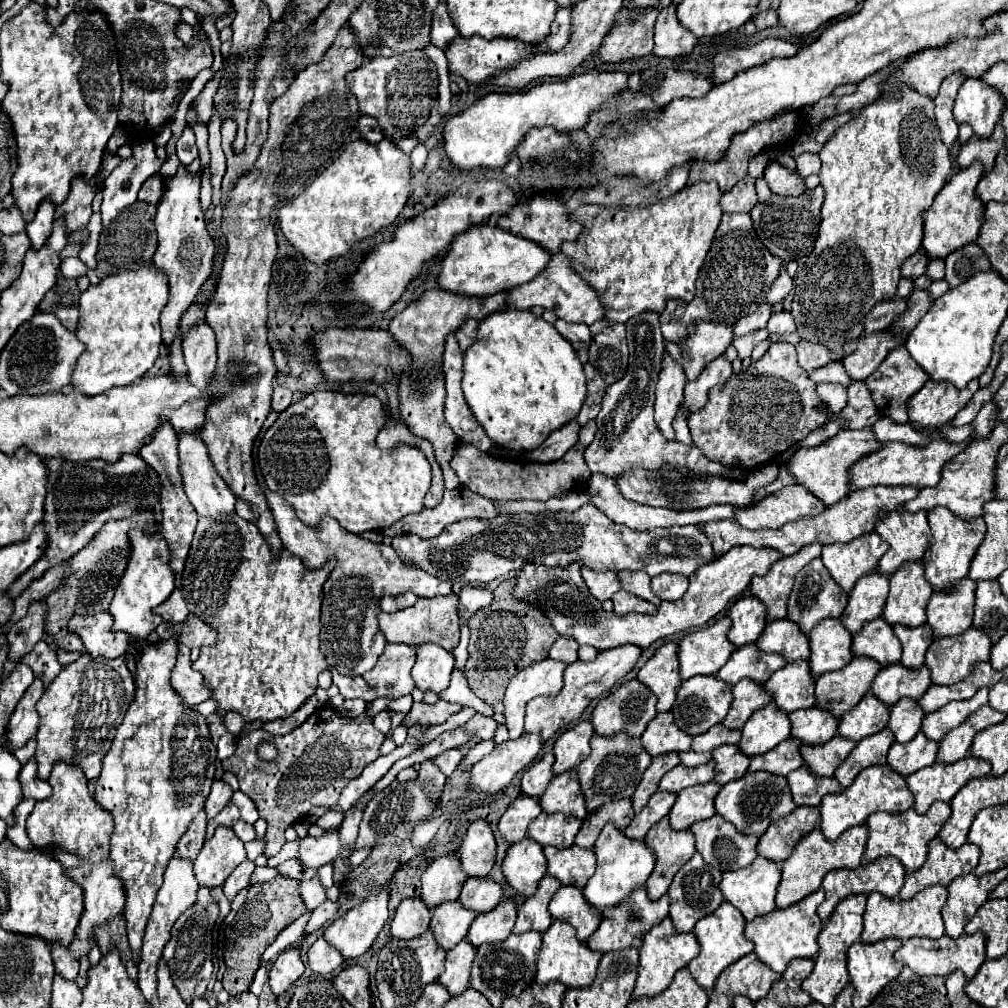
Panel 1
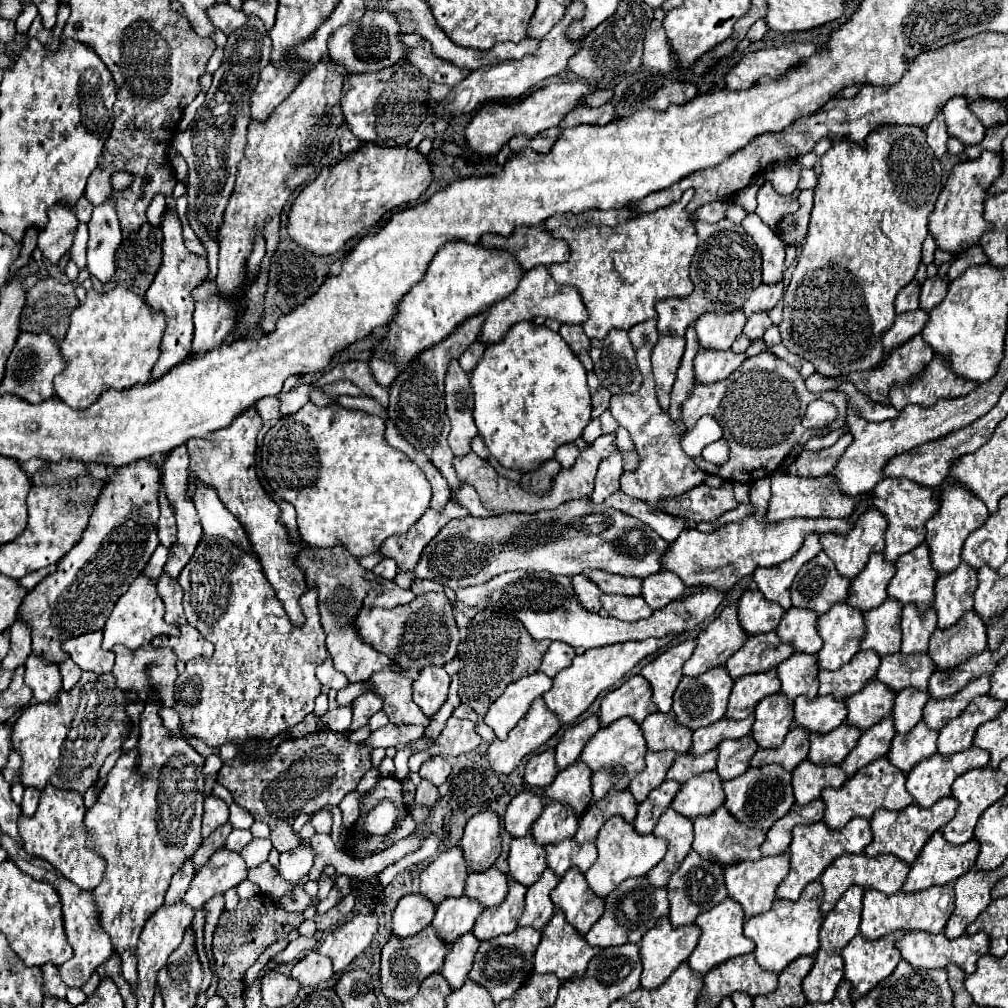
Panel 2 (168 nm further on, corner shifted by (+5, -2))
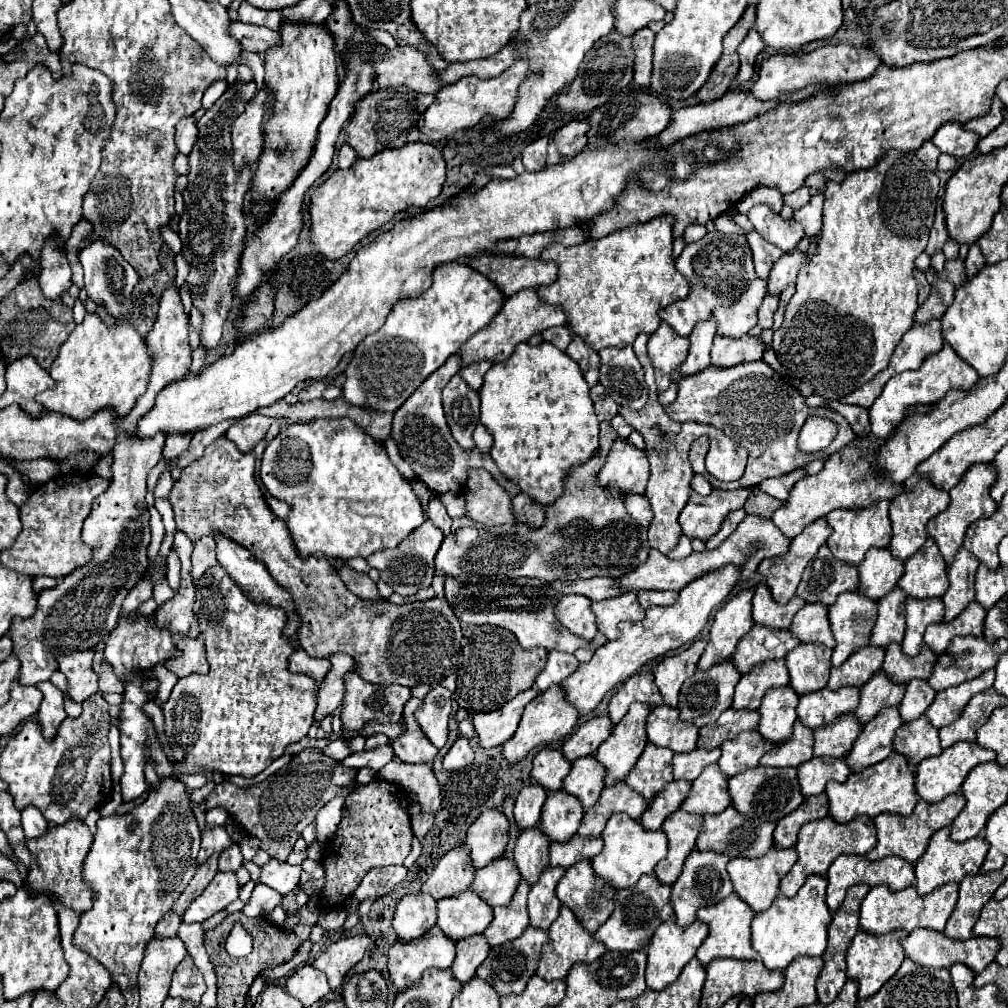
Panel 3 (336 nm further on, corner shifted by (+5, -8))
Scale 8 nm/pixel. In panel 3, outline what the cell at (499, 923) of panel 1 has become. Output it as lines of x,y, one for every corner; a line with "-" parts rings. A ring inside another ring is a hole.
519,881
519,887
517,887
511,903
505,907
493,909
493,921
483,931
483,935
491,947
501,945
509,939
517,939
529,927
529,915
527,915
529,889
531,889
531,885
527,881

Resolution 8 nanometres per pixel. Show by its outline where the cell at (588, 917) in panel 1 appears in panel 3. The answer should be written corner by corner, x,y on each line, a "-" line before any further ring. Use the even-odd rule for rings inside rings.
581,861
567,869
565,877
557,885
557,899
569,907
577,921
591,933
595,933
613,911
615,889
593,875
591,863

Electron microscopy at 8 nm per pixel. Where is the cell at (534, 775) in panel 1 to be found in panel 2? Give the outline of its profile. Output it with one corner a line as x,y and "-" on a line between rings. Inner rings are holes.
547,749
529,759
525,767
525,783
529,787
547,787
557,777
559,767
555,763
555,751

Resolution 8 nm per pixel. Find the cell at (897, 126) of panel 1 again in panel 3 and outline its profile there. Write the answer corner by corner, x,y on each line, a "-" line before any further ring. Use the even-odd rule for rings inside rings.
889,149
875,167
871,169
861,169
861,171
851,171
845,181
841,183
833,183
827,181
825,187
825,207
823,207
823,229
819,233
817,239
817,253
809,257
809,261
805,263
805,267
801,267
797,281
795,281
795,295
791,297
787,311
785,311
785,319
783,325
773,333
773,349
777,353
777,359
783,363
783,367
797,379
807,379
807,383
811,381
811,385
815,387
815,393
827,397
827,399
841,399
845,395
849,395
851,391
855,391
857,387
861,387
863,383
867,383
873,375
877,375
879,371
883,371
889,365
889,359
897,347
897,343
901,341
901,337
905,335
905,331
909,331
913,327
913,313
917,311
917,281
913,277
915,271
915,259
925,251
927,239
929,239
929,231
933,227
933,219
935,219
935,207
937,207
937,199
939,199
939,177
937,173
929,171
921,159
917,159
915,151
897,151
897,149

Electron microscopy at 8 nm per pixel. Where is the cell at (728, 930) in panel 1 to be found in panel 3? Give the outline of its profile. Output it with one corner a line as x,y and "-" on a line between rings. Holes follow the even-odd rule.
731,893
725,901
713,905
713,907
705,907
701,911
697,911
697,919
701,923
707,923
709,927
709,935
703,941
703,945
697,949
697,959
701,961
703,967
707,967
707,963
711,963
713,959
721,959
721,957
733,957
733,959
757,959
759,955
753,951
751,947
751,919
753,919
753,911
749,905
745,905
735,893

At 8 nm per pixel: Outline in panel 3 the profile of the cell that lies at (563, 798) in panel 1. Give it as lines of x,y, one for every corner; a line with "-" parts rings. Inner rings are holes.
581,757
573,763
569,775
563,779
561,791
577,797
587,811
597,803
603,791
603,777
605,767
595,757

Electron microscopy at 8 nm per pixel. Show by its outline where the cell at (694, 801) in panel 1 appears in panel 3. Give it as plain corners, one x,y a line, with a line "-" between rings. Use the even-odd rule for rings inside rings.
709,765
693,781
693,787
681,809
687,813
711,815
711,813
721,813
729,805
731,797
727,793
727,777
719,771
719,765

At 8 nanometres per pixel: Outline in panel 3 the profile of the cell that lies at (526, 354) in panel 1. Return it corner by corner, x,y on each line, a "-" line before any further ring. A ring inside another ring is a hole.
519,343
511,357
503,363
493,365
483,379
479,389
481,399
481,423
493,435
491,457
499,471
515,481
523,493
533,497
541,505
551,505
563,493
563,479
573,465
591,459
593,451
599,447
599,419
589,399
589,385
581,375
581,367
573,363
561,349
553,343

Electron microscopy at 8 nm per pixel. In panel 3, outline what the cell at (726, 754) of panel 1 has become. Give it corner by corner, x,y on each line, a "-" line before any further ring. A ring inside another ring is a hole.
745,731
735,741
725,741
721,745
721,759
719,767
727,777
737,775
739,771
747,771
757,767
759,759
771,749
773,745
767,743
759,731

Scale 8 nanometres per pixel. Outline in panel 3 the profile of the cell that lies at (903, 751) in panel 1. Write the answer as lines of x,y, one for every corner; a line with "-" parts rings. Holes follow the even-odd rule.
925,717
903,723
897,729
893,749
909,759
909,767
917,767
925,757
935,757
943,751
939,745
937,729

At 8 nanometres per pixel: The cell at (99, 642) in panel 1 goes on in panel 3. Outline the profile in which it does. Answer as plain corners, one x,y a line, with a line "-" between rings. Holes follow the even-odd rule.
93,649
75,651
73,655
61,655
61,659
57,659
59,671
63,671
69,681
69,695
79,703
99,691
97,673
93,671
93,653

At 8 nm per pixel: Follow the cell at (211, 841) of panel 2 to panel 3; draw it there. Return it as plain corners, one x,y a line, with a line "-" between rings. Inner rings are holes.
213,855
213,857
209,857
209,861
207,863
201,863
199,867
197,867
197,873
193,875
193,879
189,881
189,885
185,887
185,891
179,895
179,899
175,901
175,905
173,905
173,909
179,913
179,915
183,915
183,911
191,905
191,901
197,897
197,895
201,895
201,891
207,887
207,883
213,879
213,875
217,873
217,859
219,859
219,855

